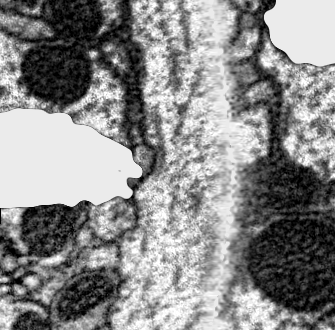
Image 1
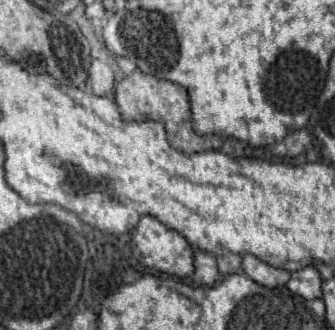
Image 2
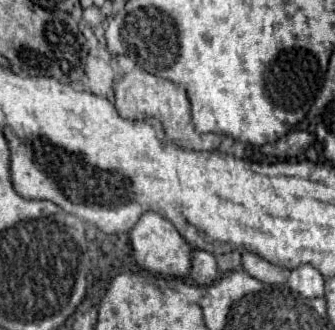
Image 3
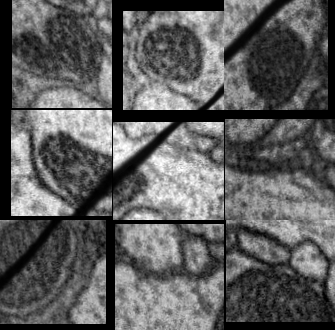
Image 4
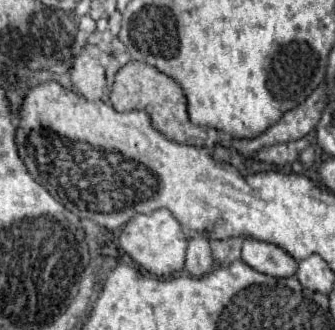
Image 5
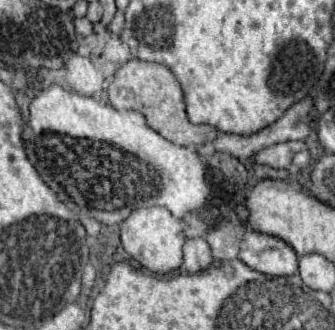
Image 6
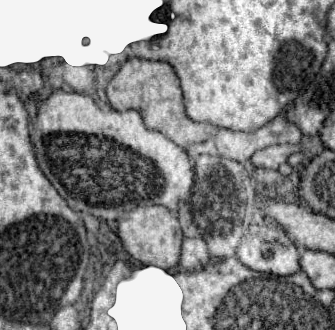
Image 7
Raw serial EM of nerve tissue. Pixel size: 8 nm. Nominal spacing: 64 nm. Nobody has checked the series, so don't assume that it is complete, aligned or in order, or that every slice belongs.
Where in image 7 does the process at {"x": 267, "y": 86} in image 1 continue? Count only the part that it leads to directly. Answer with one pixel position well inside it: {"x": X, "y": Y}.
{"x": 195, "y": 255}

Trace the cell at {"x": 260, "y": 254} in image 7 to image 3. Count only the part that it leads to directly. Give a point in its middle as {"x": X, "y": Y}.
{"x": 261, "y": 269}

